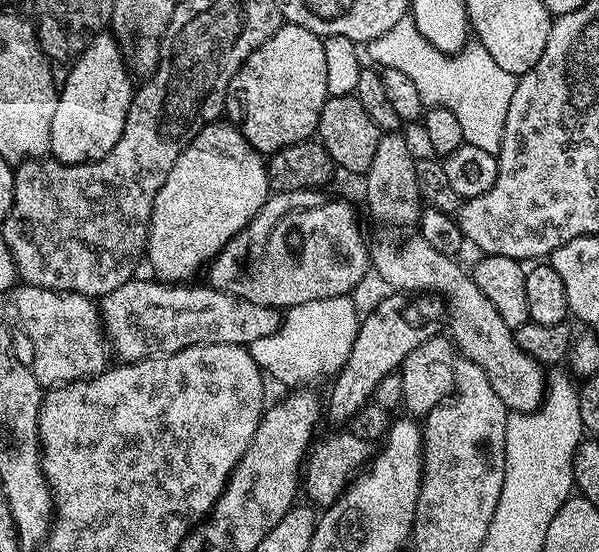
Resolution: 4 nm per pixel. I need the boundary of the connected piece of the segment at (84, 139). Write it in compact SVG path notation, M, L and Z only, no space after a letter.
M101 33L94 36L88 48L83 51L76 62L68 67L66 81L59 88L54 109L54 121L50 125L51 158L58 163L97 163L114 145L118 145L118 137L122 137L122 129L126 125L126 113L132 104L134 79L130 74L116 40L111 34Z

